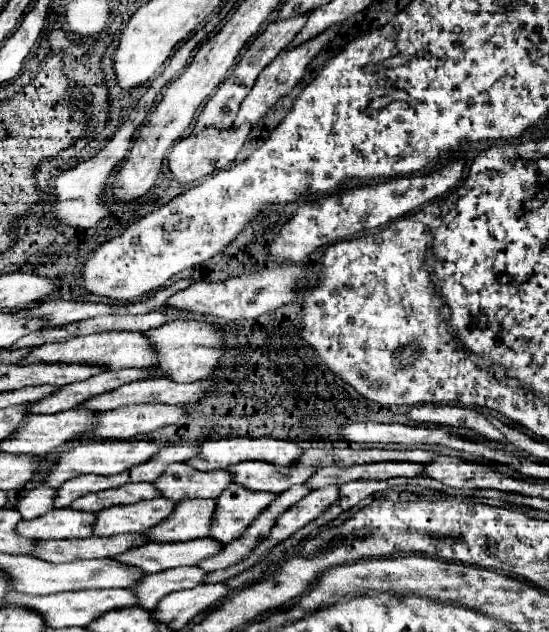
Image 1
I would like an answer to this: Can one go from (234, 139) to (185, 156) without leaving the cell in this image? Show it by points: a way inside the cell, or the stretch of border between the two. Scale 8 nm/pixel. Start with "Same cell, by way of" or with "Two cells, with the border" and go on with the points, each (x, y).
Same cell, by way of (208, 144)

